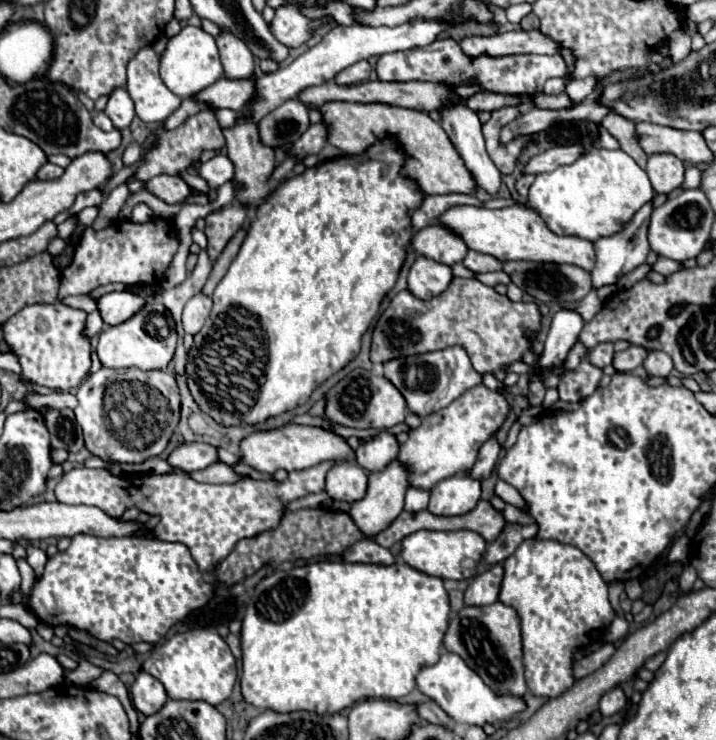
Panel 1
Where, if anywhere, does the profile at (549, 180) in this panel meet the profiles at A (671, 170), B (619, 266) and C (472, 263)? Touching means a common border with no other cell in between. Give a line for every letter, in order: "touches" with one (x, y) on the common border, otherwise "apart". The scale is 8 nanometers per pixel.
A: touches (650, 180)
B: touches (625, 225)
C: apart

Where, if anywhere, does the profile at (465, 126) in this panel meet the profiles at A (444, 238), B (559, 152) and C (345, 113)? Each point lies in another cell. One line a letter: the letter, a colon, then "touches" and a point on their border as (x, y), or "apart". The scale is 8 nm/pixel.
A: apart
B: apart
C: touches (458, 153)

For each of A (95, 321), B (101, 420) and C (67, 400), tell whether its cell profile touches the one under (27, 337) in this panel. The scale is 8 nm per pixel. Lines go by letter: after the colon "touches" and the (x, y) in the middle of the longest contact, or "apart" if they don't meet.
A: touches (83, 327)
B: touches (83, 381)
C: touches (63, 391)

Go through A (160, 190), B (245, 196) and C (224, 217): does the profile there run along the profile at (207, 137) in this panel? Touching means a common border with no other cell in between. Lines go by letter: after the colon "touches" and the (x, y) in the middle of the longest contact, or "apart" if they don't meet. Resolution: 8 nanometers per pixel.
A: touches (162, 174)
B: touches (224, 137)
C: apart

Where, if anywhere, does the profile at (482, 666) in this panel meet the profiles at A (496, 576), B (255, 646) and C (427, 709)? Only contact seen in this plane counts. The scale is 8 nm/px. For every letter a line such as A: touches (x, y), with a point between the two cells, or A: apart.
A: touches (481, 605)
B: touches (445, 631)
C: apart

